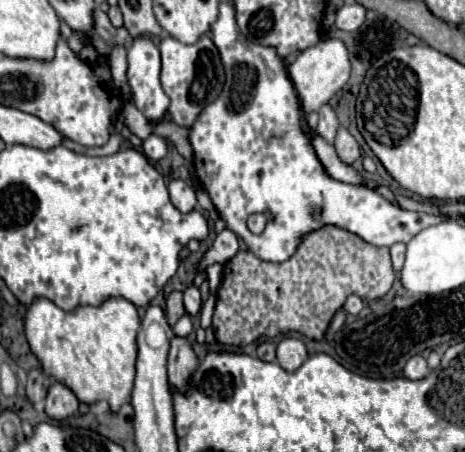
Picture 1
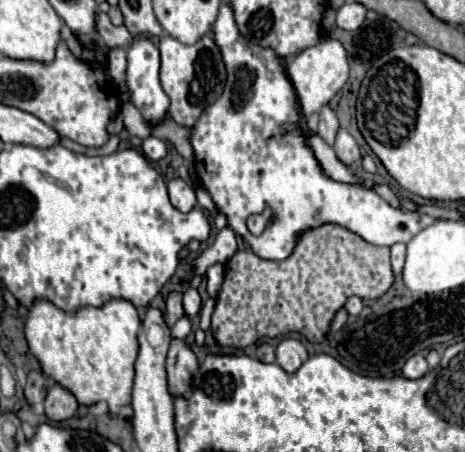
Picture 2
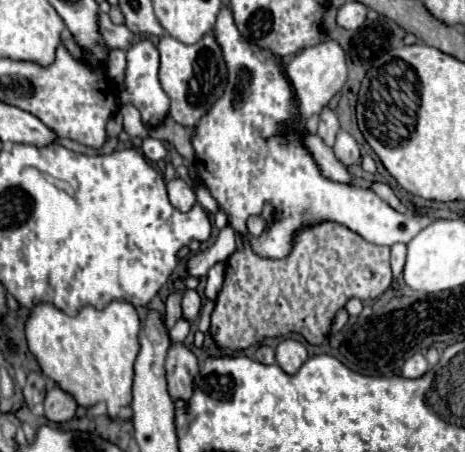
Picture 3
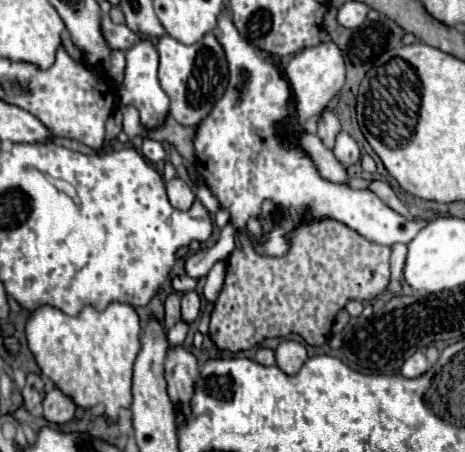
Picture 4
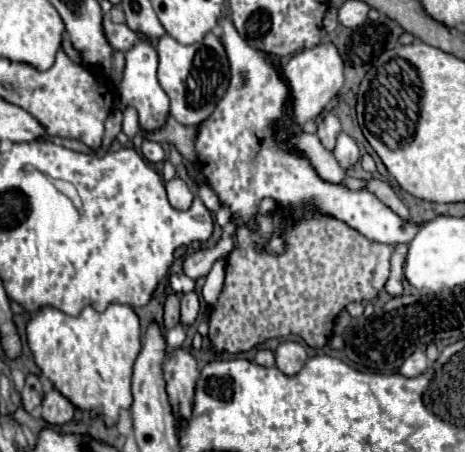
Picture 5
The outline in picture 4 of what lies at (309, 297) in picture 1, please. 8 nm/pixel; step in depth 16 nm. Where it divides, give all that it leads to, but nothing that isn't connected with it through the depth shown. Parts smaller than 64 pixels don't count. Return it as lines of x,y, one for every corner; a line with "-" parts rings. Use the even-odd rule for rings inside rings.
320,220
318,224
304,224
292,232
292,248
284,258
268,258
254,252
250,236
238,232
240,248
236,248
226,262
224,288
216,300
210,336
220,350
248,350
264,338
278,338
286,334
300,334
308,344
320,346
328,340
334,316
348,300
372,300
380,296
390,284
390,248
364,240
358,232
334,220

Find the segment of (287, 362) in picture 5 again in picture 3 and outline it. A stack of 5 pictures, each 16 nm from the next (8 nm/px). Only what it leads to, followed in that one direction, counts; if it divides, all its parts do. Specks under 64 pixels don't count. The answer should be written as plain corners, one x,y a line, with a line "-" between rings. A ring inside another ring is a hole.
292,338
282,340
276,348
276,362
288,374
294,374
306,362
306,358
308,358
308,352
298,340
292,340

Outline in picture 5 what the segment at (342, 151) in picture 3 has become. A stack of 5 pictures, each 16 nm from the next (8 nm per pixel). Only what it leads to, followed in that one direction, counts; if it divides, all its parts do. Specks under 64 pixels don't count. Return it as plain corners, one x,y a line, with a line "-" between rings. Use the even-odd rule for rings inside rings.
342,132
336,140
334,156
336,156
336,160
340,162
342,168
350,168
360,160
360,148
356,146
354,138
350,138
346,132

